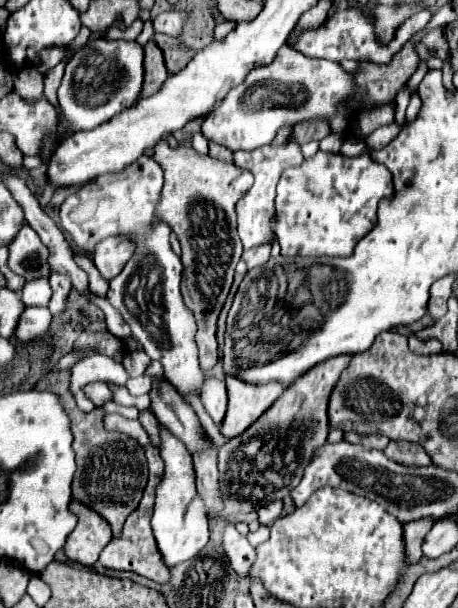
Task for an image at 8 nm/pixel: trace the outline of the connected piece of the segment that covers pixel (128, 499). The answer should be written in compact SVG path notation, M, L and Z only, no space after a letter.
M70 371L60 373L48 373L36 383L38 391L50 391L58 395L64 411L70 417L70 429L74 435L74 451L76 451L76 463L78 471L72 483L72 495L78 501L84 501L88 507L92 507L96 513L100 513L108 523L112 525L112 537L120 537L122 525L126 517L136 509L140 503L144 485L148 481L148 465L142 449L138 443L122 433L112 433L102 427L102 415L104 411L98 407L92 413L84 413L76 407L72 393L68 391Z

